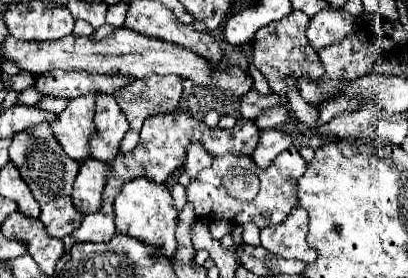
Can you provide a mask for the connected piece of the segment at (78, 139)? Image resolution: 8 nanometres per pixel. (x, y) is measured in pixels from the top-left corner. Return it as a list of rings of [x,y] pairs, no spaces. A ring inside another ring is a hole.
[[[88,94],[82,98],[74,98],[68,102],[68,108],[58,114],[58,120],[50,124],[54,138],[62,146],[62,150],[76,162],[82,162],[90,156],[90,136],[96,132],[94,128],[94,100],[96,94]]]

